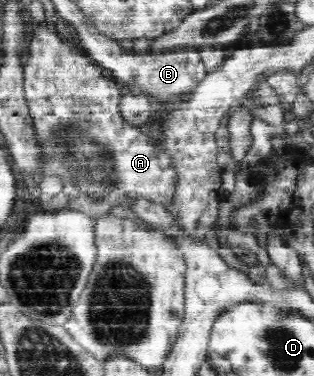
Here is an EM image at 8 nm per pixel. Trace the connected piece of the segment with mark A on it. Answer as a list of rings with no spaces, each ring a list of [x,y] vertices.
[[[34,23],[35,28],[28,33],[28,61],[23,70],[25,100],[35,143],[39,147],[37,174],[40,177],[62,177],[61,186],[70,195],[70,209],[84,213],[89,219],[94,215],[106,215],[116,205],[128,205],[126,201],[132,201],[134,197],[142,197],[136,201],[168,207],[177,182],[176,172],[166,152],[120,114],[118,103],[125,93],[124,87],[98,63],[82,55],[75,39],[70,38],[70,43],[64,43],[64,37],[59,33],[50,31],[46,25]]]

